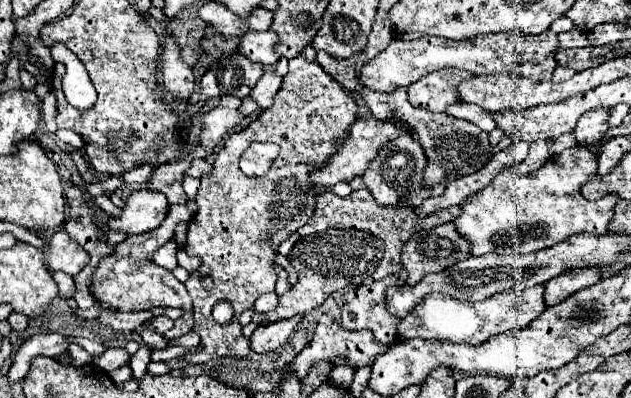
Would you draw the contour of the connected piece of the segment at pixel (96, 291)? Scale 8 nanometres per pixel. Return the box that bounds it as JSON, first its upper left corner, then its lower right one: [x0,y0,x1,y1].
[91,204,191,312]

